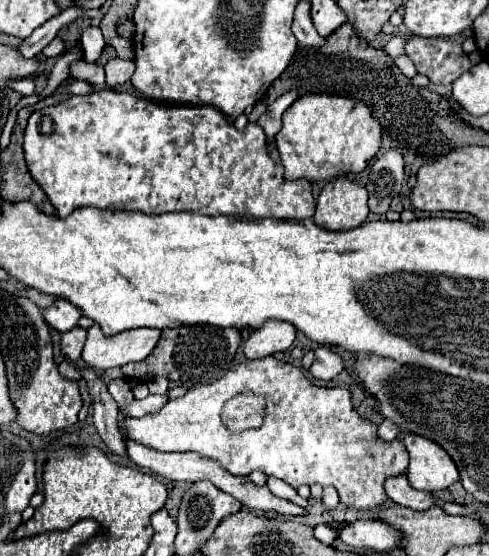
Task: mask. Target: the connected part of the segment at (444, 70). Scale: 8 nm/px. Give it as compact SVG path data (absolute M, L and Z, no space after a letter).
M411 35L405 43L405 55L415 63L417 73L435 85L451 85L469 67L469 55L449 37Z

